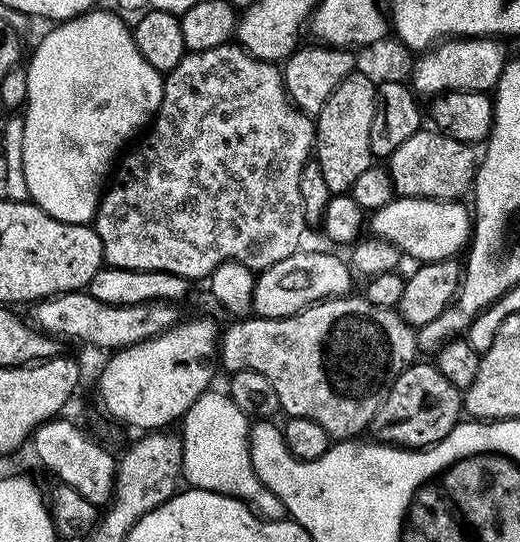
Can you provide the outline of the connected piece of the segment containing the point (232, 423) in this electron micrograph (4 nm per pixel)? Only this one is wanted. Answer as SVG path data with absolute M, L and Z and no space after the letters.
M224 390L205 391L187 409L185 418L180 420L179 434L183 445L183 479L190 488L199 491L214 491L220 495L231 495L244 499L262 519L283 519L287 512L283 501L271 493L259 481L249 456L250 416L239 409L232 397Z

